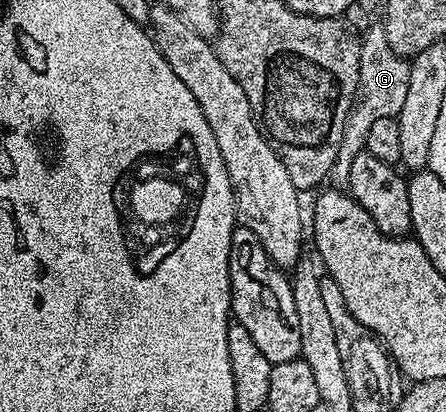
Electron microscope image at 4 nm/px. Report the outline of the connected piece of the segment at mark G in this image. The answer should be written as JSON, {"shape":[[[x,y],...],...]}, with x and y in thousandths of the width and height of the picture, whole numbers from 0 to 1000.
{"shape":[[[843,53],[843,61],[825,80],[814,80],[807,100],[807,209],[789,267],[780,274],[767,345],[758,354],[758,383],[749,383],[740,430],[747,449],[778,449],[785,393],[794,393],[794,383],[805,369],[818,367],[816,347],[821,325],[830,325],[830,303],[848,286],[888,284],[901,267],[917,211],[917,148],[904,136],[883,131],[883,121],[874,121],[874,102],[865,102],[865,73],[859,56]]]}

